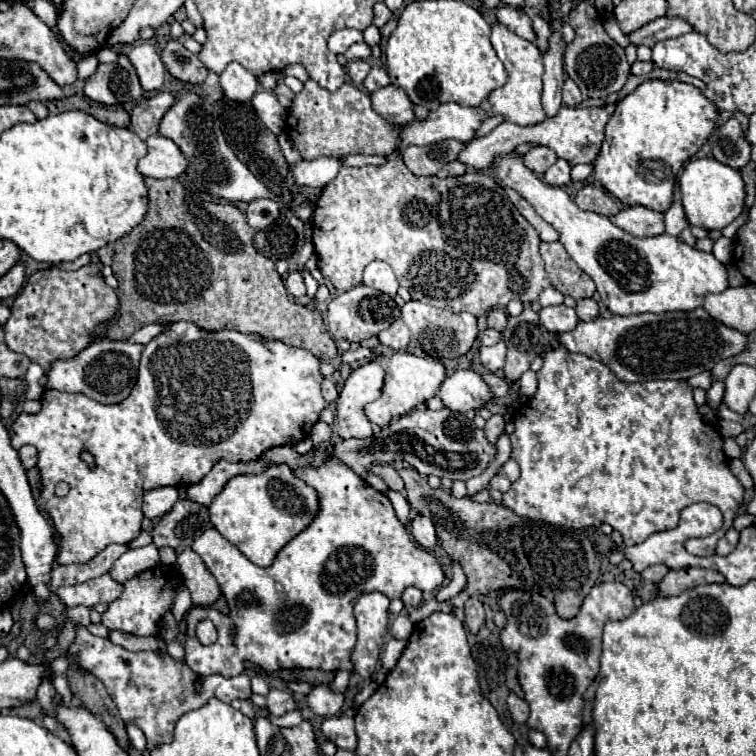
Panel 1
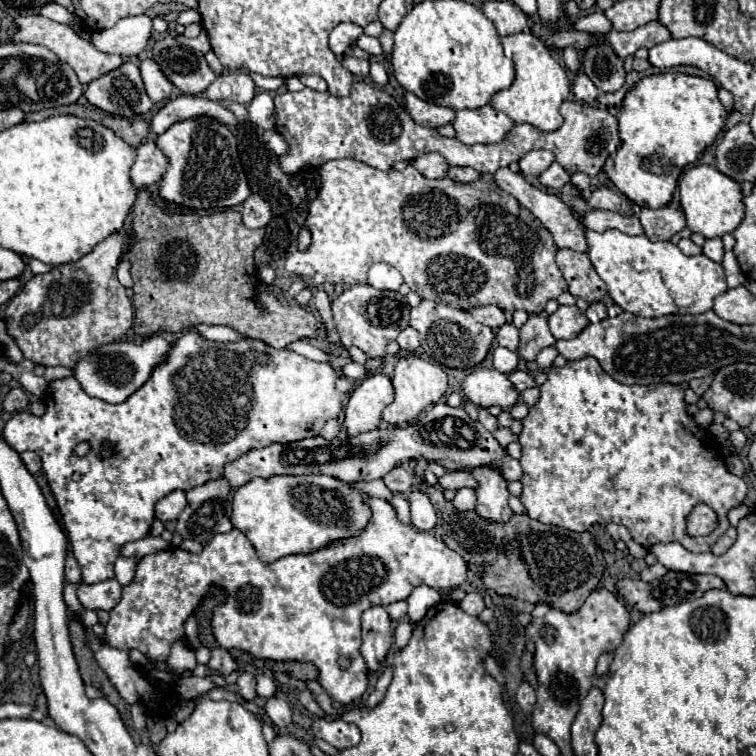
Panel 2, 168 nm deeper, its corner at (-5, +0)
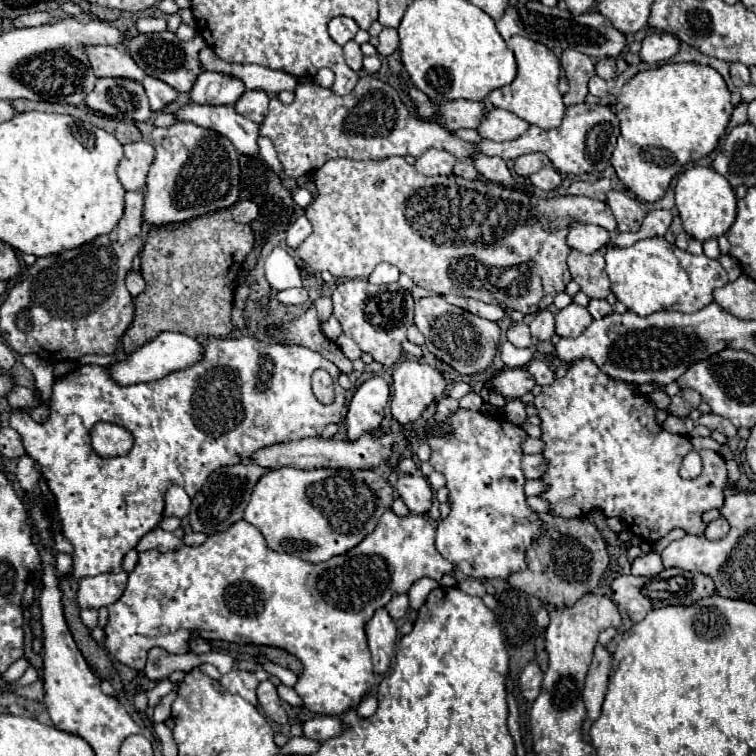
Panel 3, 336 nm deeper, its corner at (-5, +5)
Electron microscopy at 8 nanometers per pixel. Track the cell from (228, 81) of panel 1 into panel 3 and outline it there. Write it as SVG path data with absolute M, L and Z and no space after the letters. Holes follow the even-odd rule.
M201 72L189 90L189 98L195 104L213 104L213 106L223 106L223 104L235 104L239 96L245 92L243 82L219 74L219 72Z

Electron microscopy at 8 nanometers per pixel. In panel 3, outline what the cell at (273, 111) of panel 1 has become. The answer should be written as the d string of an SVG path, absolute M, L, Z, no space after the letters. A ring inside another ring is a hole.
M251 90L245 92L237 102L235 102L235 112L253 120L255 124L261 124L267 112L269 96L263 90Z

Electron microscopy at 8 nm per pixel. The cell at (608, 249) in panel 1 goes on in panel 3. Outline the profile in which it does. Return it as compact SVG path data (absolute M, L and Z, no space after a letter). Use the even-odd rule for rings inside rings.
M663 238L641 240L629 248L607 248L605 252L607 274L611 280L611 292L627 310L649 316L659 310L679 310L679 312L697 312L713 302L713 290L725 286L727 272L719 260L711 260L705 254L693 256L685 250L679 250L675 244L665 242Z

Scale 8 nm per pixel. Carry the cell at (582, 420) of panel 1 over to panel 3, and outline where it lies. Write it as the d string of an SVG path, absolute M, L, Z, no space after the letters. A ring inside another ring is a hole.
M575 360L563 378L557 378L549 388L543 388L543 392L535 396L533 404L543 422L541 440L545 442L543 454L549 464L547 474L543 476L549 490L541 496L549 500L555 516L577 518L593 508L601 508L607 518L621 518L633 534L653 544L673 528L685 528L689 534L703 534L707 524L701 520L701 514L723 506L723 490L731 486L727 482L723 458L713 450L701 450L703 472L693 480L683 480L679 468L685 454L693 450L691 442L685 436L663 430L655 420L657 408L635 392L633 384L605 376L591 360Z

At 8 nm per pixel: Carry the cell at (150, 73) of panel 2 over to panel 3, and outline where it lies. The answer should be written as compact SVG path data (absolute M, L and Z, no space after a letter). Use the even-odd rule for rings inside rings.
M147 76L141 84L143 84L143 88L145 88L147 96L149 96L149 104L151 104L153 112L163 110L167 104L171 104L177 98L177 92L173 88L169 88L169 84L165 84L165 82L157 80L157 78Z

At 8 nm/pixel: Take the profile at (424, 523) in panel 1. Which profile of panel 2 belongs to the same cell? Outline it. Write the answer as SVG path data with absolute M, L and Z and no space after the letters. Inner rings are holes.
M411 491L407 501L411 505L411 523L413 523L413 527L417 527L419 531L431 531L437 523L437 517L435 517L435 509L433 509L431 501L425 497L425 493Z

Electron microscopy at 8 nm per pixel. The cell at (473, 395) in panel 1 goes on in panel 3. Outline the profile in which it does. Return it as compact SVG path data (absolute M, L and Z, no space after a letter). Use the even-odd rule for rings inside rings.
M507 368L493 380L489 378L485 382L487 388L495 388L505 398L521 398L523 394L531 392L535 386L533 376L527 372L527 368Z

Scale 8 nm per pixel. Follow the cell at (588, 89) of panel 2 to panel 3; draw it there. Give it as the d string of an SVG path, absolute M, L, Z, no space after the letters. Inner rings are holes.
M593 76L593 78L589 80L589 92L591 92L593 96L597 96L597 98L607 96L607 94L609 94L609 90L607 90L607 82L605 82L603 78L599 78L599 76Z

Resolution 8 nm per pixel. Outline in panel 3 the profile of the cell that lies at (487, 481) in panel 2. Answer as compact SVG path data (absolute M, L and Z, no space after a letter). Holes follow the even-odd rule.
M457 408L453 414L447 416L443 424L437 424L441 434L427 434L427 444L431 448L431 466L441 472L447 480L449 490L449 504L451 512L445 520L437 524L437 536L435 546L437 550L455 564L465 576L469 578L509 578L511 574L523 570L525 554L531 548L531 544L541 538L543 534L543 522L537 512L533 512L527 504L527 494L523 490L527 478L521 468L521 444L529 436L521 426L511 424L509 420L503 420L501 416L489 416L477 410L465 410Z

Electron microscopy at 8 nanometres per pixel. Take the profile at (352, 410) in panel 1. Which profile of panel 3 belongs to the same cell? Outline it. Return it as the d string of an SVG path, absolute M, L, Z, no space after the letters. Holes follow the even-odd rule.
M373 376L363 382L355 392L349 412L345 418L347 436L351 442L359 440L365 432L379 434L379 424L383 420L383 410L389 400L389 384L381 376Z

